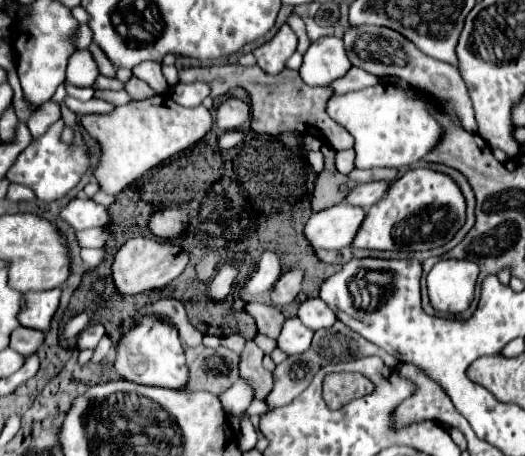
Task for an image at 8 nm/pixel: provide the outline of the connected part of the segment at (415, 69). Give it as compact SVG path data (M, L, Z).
M361 25L353 29L347 27L343 35L343 43L345 43L345 51L351 65L361 67L375 77L399 77L411 83L415 89L423 91L425 95L431 95L445 113L455 113L465 131L477 133L477 123L473 117L473 107L469 105L465 83L461 81L461 75L457 73L453 65L447 65L445 61L437 61L425 55L401 33L387 27L375 27L375 25Z

